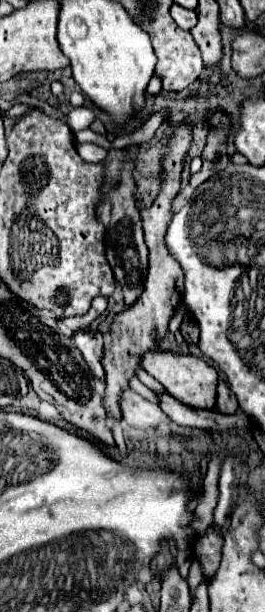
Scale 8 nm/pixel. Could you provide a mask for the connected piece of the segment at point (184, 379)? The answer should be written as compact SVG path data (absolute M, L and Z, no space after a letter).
M167 351L145 353L141 367L153 375L177 401L183 401L187 407L193 409L213 409L217 397L217 371L207 365L203 359L193 355L173 355Z

